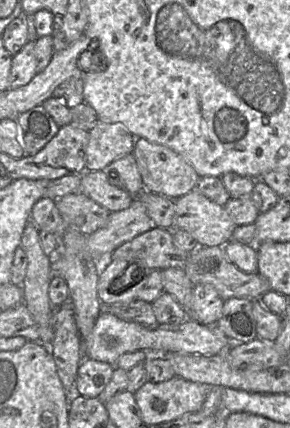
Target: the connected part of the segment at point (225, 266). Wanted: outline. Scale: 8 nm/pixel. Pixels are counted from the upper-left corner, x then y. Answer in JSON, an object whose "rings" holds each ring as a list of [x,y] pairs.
{"rings":[[[200,246],[189,254],[184,271],[191,282],[194,285],[203,283],[213,286],[224,301],[230,298],[260,299],[270,290],[268,282],[258,272],[245,273],[232,264],[226,257],[223,247]]]}

